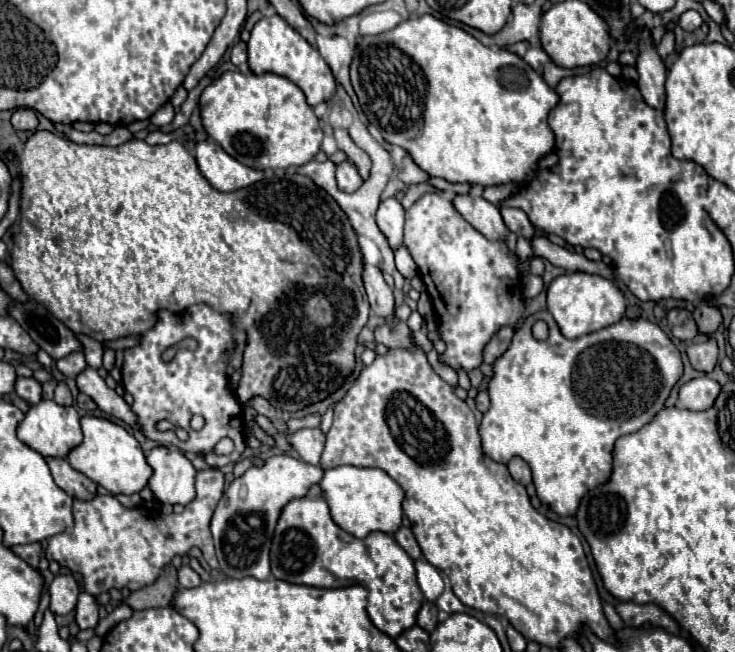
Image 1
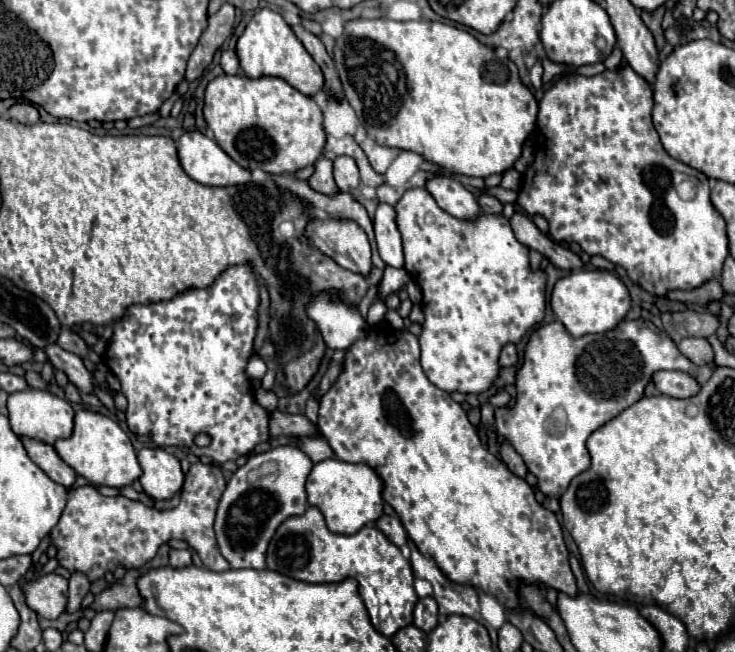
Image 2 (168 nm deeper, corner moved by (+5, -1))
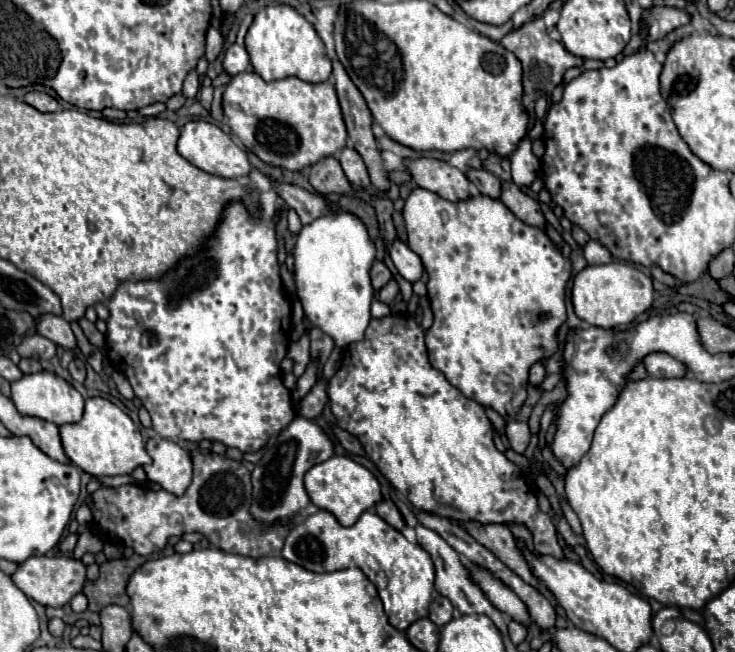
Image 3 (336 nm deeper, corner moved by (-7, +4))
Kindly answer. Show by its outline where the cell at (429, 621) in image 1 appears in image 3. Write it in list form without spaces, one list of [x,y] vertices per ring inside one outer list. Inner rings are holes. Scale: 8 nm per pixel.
[[[436,596],[432,606],[430,606],[430,618],[432,622],[436,622],[436,626],[444,626],[452,620],[452,612],[454,612],[454,606],[448,598],[444,596]]]

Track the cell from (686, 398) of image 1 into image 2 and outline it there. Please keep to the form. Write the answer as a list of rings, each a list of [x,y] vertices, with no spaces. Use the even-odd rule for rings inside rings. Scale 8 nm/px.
[[[658,371],[654,375],[654,383],[662,395],[674,399],[690,399],[700,393],[700,383],[684,371]]]

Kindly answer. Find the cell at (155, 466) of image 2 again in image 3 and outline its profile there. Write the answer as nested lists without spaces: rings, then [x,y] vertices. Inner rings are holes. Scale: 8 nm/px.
[[[158,436],[146,442],[146,452],[152,458],[152,464],[144,466],[146,476],[172,494],[184,494],[192,482],[190,454],[176,442]]]

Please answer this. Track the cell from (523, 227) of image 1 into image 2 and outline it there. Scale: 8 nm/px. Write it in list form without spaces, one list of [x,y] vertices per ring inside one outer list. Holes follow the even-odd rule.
[[[480,195],[478,203],[480,203],[480,209],[486,215],[500,215],[502,209],[504,209],[504,205],[496,197],[492,197],[492,195]]]

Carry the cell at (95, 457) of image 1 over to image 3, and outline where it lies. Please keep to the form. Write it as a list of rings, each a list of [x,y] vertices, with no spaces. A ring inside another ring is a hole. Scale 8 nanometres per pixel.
[[[88,398],[82,420],[74,424],[62,424],[60,438],[70,462],[92,476],[130,474],[134,468],[152,462],[152,458],[146,454],[142,434],[132,418],[104,398]]]

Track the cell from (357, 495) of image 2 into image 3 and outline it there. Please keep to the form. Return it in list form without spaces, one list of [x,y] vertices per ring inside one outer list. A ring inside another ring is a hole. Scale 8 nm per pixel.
[[[332,456],[320,464],[314,464],[304,476],[304,486],[310,502],[316,504],[320,510],[334,514],[342,526],[352,526],[362,512],[370,510],[382,498],[380,484],[374,474],[362,464],[354,462],[350,456]]]

